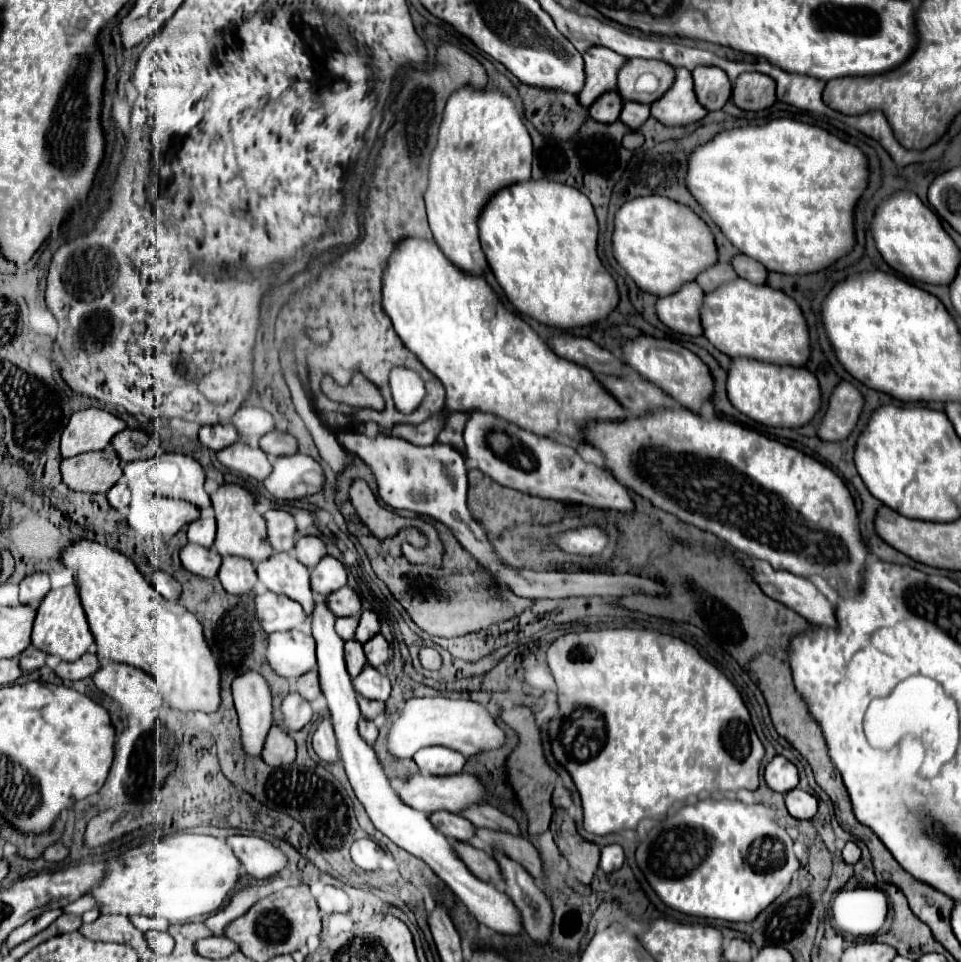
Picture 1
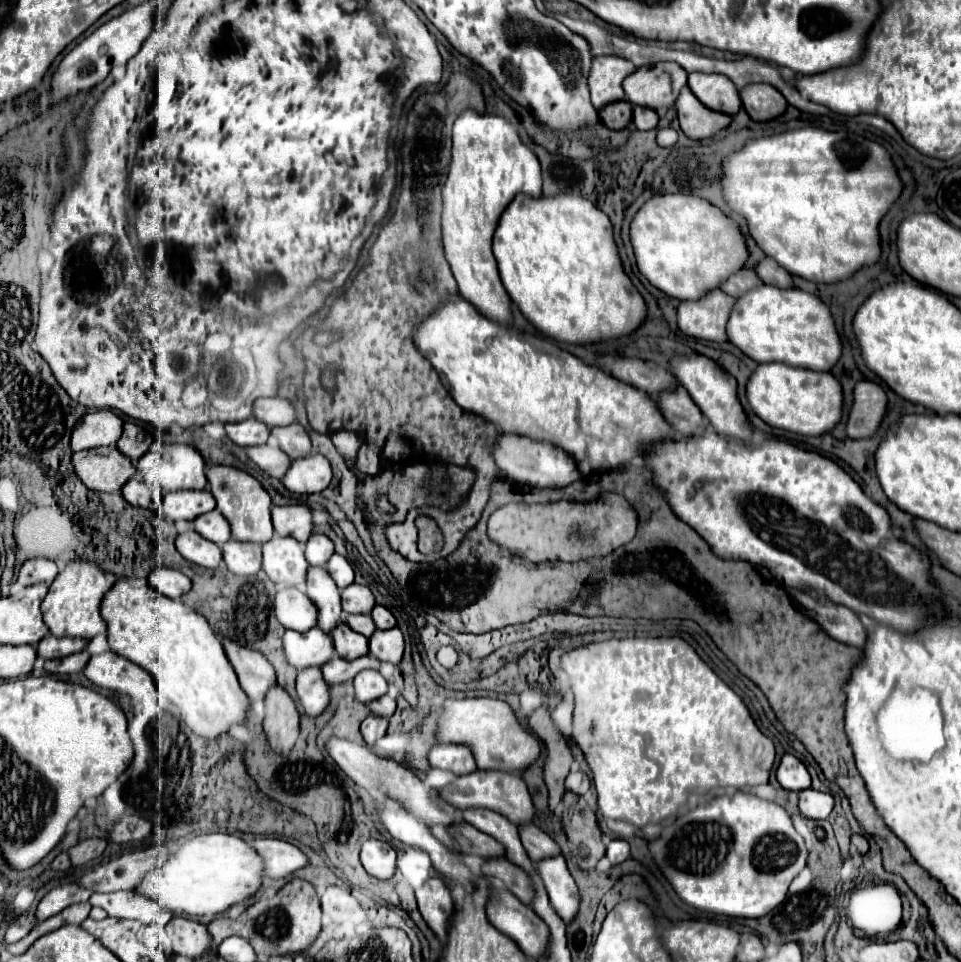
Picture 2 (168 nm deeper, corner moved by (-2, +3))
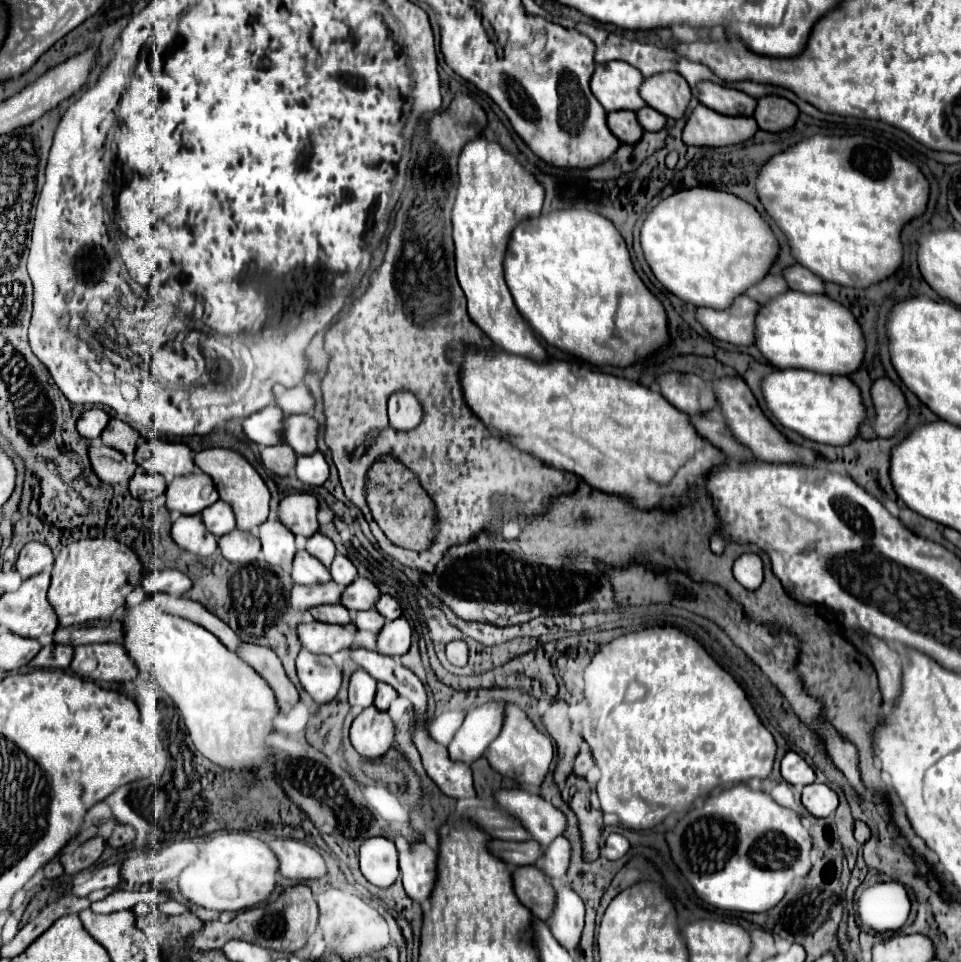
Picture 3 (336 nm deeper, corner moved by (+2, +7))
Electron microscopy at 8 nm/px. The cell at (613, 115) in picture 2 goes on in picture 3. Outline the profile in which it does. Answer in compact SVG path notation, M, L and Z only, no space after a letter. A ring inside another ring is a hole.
M616 110L608 114L608 128L614 136L622 138L624 144L634 144L642 136L642 126L636 120L636 112L632 110Z

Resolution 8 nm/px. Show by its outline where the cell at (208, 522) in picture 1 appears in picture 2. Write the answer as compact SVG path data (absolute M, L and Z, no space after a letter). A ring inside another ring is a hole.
M212 510L204 516L198 516L192 524L194 524L194 530L210 542L224 544L230 540L230 524L218 510Z

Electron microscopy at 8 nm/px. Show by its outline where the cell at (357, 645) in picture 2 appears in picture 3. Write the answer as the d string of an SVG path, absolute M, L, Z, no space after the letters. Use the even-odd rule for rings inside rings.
M330 604L330 606L316 606L310 610L310 614L314 616L314 620L324 622L324 624L338 624L338 626L348 626L350 620L350 612L342 606L342 604Z

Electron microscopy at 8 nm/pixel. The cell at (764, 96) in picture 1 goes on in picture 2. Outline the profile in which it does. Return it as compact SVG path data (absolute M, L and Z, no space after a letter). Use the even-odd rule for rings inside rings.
M750 84L748 88L740 90L740 96L744 102L744 110L756 122L772 120L784 114L784 110L788 108L786 98L768 84Z

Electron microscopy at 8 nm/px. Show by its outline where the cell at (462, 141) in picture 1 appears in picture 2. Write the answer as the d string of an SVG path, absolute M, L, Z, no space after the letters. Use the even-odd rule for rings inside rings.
M472 108L464 110L454 122L450 174L442 192L444 250L464 300L488 320L496 320L496 324L504 326L512 326L512 300L498 274L498 264L492 254L492 236L502 212L520 192L532 198L542 196L538 158L522 144L506 118L478 114Z

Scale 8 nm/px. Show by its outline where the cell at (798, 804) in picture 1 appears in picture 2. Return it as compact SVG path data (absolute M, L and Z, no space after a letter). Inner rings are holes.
M814 788L802 790L800 794L800 812L812 820L826 820L834 808L834 798L828 792L818 792Z

